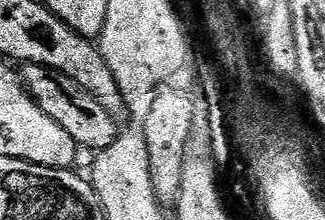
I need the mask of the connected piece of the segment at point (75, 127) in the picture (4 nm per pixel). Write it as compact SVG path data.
M25 64L22 80L38 107L42 107L42 111L46 111L46 115L50 115L50 119L54 119L58 127L63 127L75 139L77 146L84 148L85 145L86 148L92 149L91 151L99 151L116 142L117 118L110 111L106 111L106 107L102 107L102 103L98 103L94 95L87 93L78 83L74 83L74 79L45 65Z

